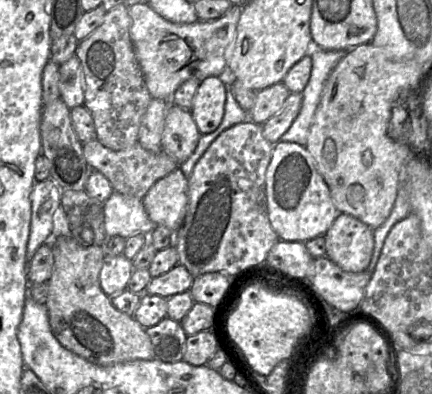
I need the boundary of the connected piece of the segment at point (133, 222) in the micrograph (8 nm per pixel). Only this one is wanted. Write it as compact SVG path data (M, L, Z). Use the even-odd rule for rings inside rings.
M113 191L103 203L105 233L124 239L137 234L150 233L157 226L147 215L142 199L127 197Z

